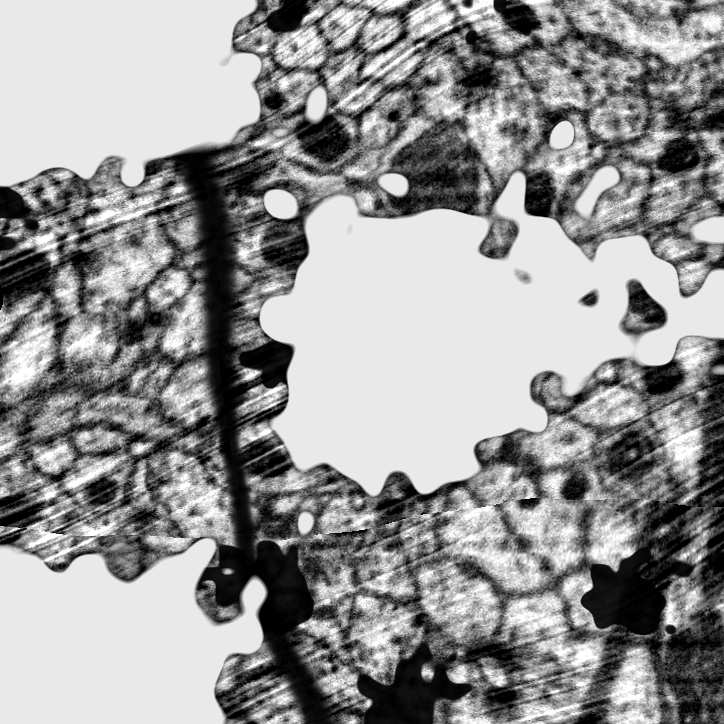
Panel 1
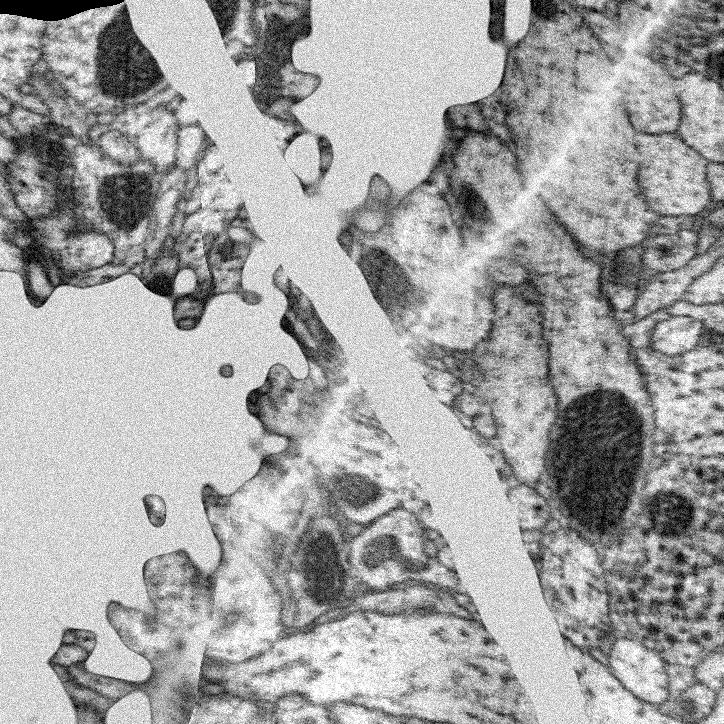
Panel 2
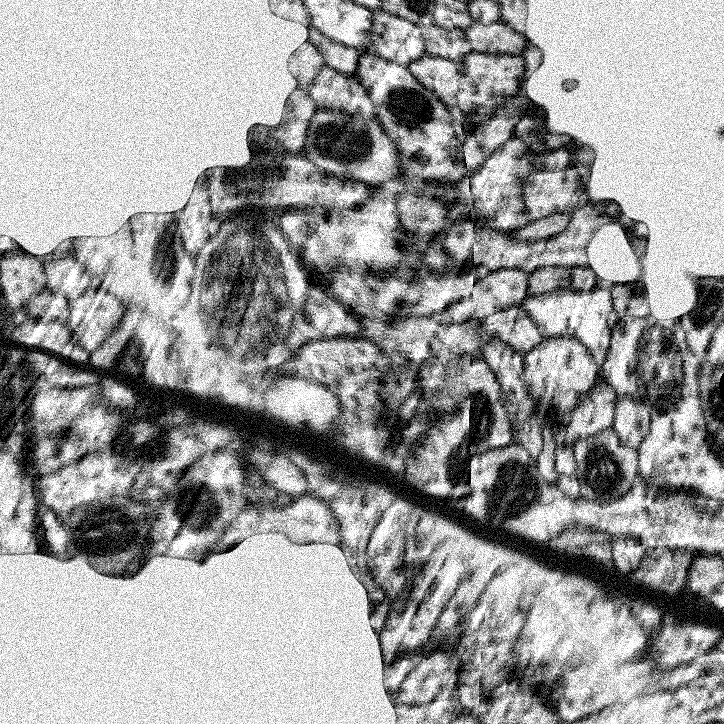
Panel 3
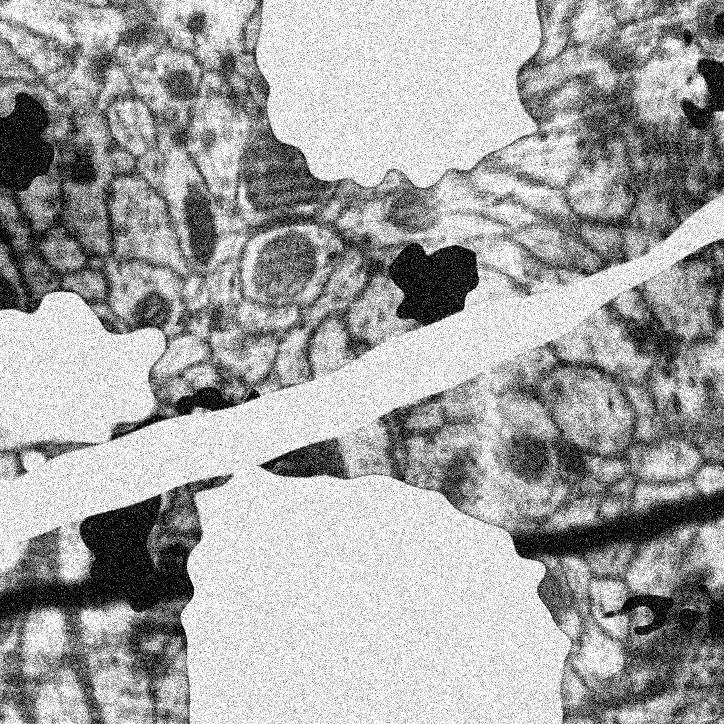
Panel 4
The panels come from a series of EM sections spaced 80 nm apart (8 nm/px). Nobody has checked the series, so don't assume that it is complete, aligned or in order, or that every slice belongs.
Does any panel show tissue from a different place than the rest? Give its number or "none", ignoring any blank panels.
2

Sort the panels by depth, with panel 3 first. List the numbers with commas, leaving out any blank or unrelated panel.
3, 4, 1

